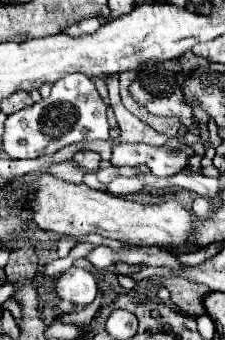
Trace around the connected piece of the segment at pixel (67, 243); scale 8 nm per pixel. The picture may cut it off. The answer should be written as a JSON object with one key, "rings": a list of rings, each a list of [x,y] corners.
{"rings":[[[63,236],[58,242],[58,256],[59,258],[66,257],[69,252],[76,246],[76,239],[71,236]]]}

